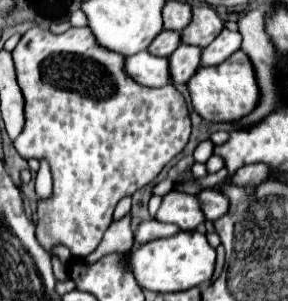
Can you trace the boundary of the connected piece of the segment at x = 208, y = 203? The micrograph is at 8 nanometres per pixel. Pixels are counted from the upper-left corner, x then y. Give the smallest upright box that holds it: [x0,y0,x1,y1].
[197,190,229,220]

